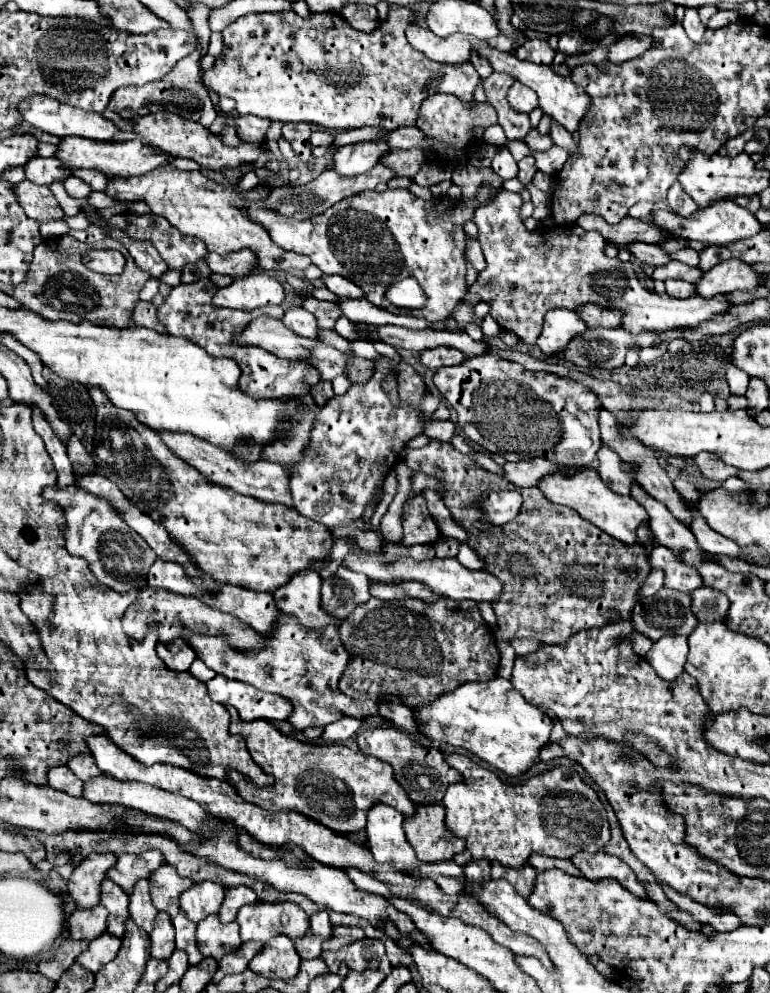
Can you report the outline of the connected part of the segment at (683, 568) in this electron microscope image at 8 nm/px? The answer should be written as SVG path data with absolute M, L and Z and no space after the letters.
M659 545L657 549L653 549L653 553L649 555L649 563L651 567L661 567L665 571L665 587L683 593L691 593L703 587L703 579L699 571L695 567L685 565L669 547Z

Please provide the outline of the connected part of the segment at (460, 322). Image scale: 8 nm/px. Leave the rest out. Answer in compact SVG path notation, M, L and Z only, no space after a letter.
M457 303L457 309L453 309L453 315L451 315L453 319L455 319L455 323L457 323L457 327L461 329L461 331L465 331L465 325L467 323L477 323L477 325L481 325L481 319L473 313L473 307L471 305L467 305L467 303Z

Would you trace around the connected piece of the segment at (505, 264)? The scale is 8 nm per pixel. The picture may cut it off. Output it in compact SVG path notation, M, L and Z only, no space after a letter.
M505 189L499 191L499 195L487 203L485 207L479 207L475 211L475 225L479 227L479 245L483 249L487 267L479 273L477 283L469 289L471 293L477 293L485 303L491 305L491 317L501 325L501 329L509 329L519 335L525 343L535 343L535 339L541 333L541 323L543 317L549 309L575 309L583 303L601 303L601 305L617 305L625 309L623 317L623 327L633 333L653 333L655 341L661 331L671 331L671 329L683 329L683 327L695 327L701 321L707 321L715 315L725 313L731 305L723 295L713 297L713 299L703 299L699 295L689 297L689 299L677 299L669 297L667 293L657 295L655 291L647 291L641 287L639 279L635 277L635 269L631 263L621 263L619 259L609 259L605 257L605 239L597 231L583 231L579 225L555 225L555 227L545 227L537 231L527 231L523 227L523 221L519 217L523 201L519 193L509 193Z

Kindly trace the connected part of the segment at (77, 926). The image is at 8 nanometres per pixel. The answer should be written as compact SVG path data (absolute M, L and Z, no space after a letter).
M97 905L91 909L77 909L69 919L67 919L67 929L73 939L85 939L93 941L97 935L105 931L107 923L107 911L105 907Z

